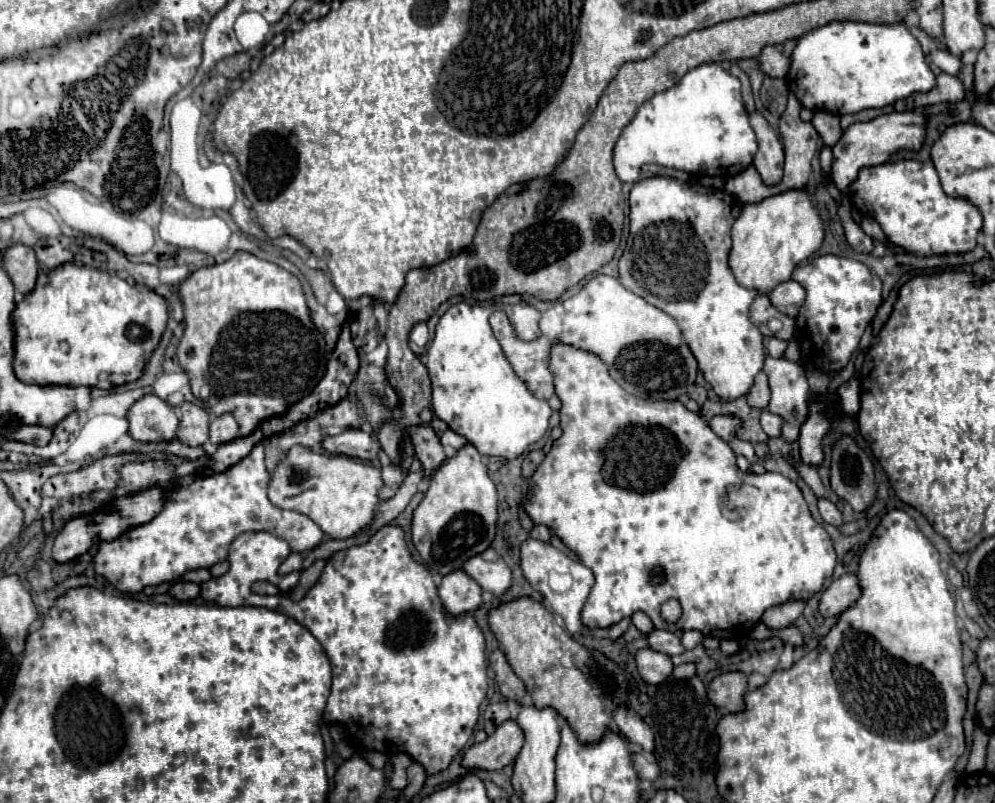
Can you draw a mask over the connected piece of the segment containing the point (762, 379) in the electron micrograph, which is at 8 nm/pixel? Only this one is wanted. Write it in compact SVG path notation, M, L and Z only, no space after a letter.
M760 371L756 375L756 381L754 381L754 387L750 389L748 393L748 403L752 407L766 407L770 401L770 387L768 387L768 377Z

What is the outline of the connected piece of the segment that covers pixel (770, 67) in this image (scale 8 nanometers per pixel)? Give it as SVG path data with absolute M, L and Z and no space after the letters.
M766 47L760 53L760 63L762 63L762 67L764 67L764 71L768 75L772 75L772 77L786 77L790 59L784 57L776 47Z

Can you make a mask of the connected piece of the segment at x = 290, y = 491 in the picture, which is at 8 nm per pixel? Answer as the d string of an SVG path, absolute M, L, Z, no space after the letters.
M294 445L272 473L268 497L280 509L304 513L332 539L348 539L374 519L380 489L380 469L372 463L344 455L316 455L302 445Z

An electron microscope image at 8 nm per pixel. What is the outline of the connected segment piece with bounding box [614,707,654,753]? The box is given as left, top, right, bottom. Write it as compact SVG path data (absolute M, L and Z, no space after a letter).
M620 707L614 713L614 721L620 731L634 743L640 743L646 753L654 753L654 737L650 727L628 707Z

